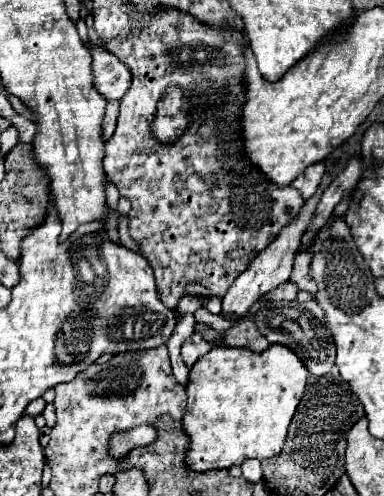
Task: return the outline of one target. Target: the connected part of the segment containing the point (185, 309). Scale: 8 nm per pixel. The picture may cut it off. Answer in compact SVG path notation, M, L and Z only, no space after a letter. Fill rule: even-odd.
M185 297L179 302L178 307L177 307L177 311L180 313L183 313L183 314L194 313L198 309L200 309L201 307L203 307L203 304L199 298L197 298L197 297L193 297L193 298Z

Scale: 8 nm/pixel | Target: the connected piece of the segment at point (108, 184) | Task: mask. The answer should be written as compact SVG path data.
M105 175L105 192L108 205L115 211L117 211L117 216L119 212L117 209L117 203L120 198L120 193L116 186L111 182L107 175Z

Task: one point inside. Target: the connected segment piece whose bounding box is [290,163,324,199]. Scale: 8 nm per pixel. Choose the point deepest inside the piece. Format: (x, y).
(307, 183)

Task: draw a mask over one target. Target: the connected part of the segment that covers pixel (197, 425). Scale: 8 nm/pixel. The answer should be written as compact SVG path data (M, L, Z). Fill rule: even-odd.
M270 345L264 353L252 353L252 349L232 349L232 347L212 347L200 361L190 369L190 381L186 387L188 405L182 417L182 425L190 435L190 451L186 463L194 471L222 469L240 465L248 457L268 459L280 453L288 425L296 413L296 407L304 395L304 385L308 379L308 369L290 349L284 345Z

